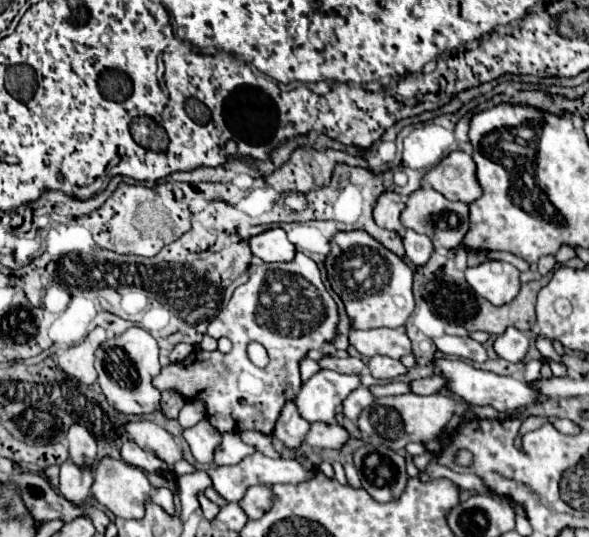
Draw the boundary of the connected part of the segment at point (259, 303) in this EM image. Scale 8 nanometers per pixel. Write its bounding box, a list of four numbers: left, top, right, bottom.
[154,252,338,434]

